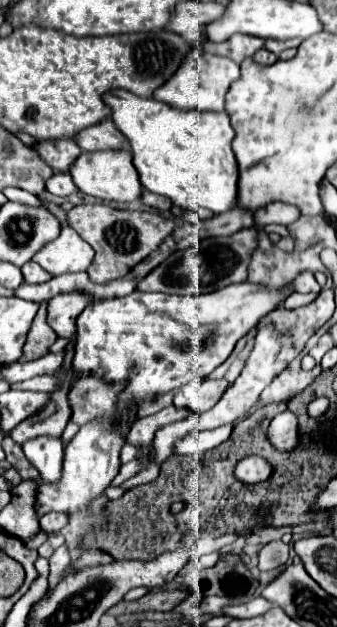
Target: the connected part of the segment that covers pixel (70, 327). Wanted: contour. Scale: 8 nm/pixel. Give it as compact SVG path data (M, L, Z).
M59 294L49 300L47 324L55 330L59 338L71 338L75 334L75 318L87 306L87 296L83 294Z

